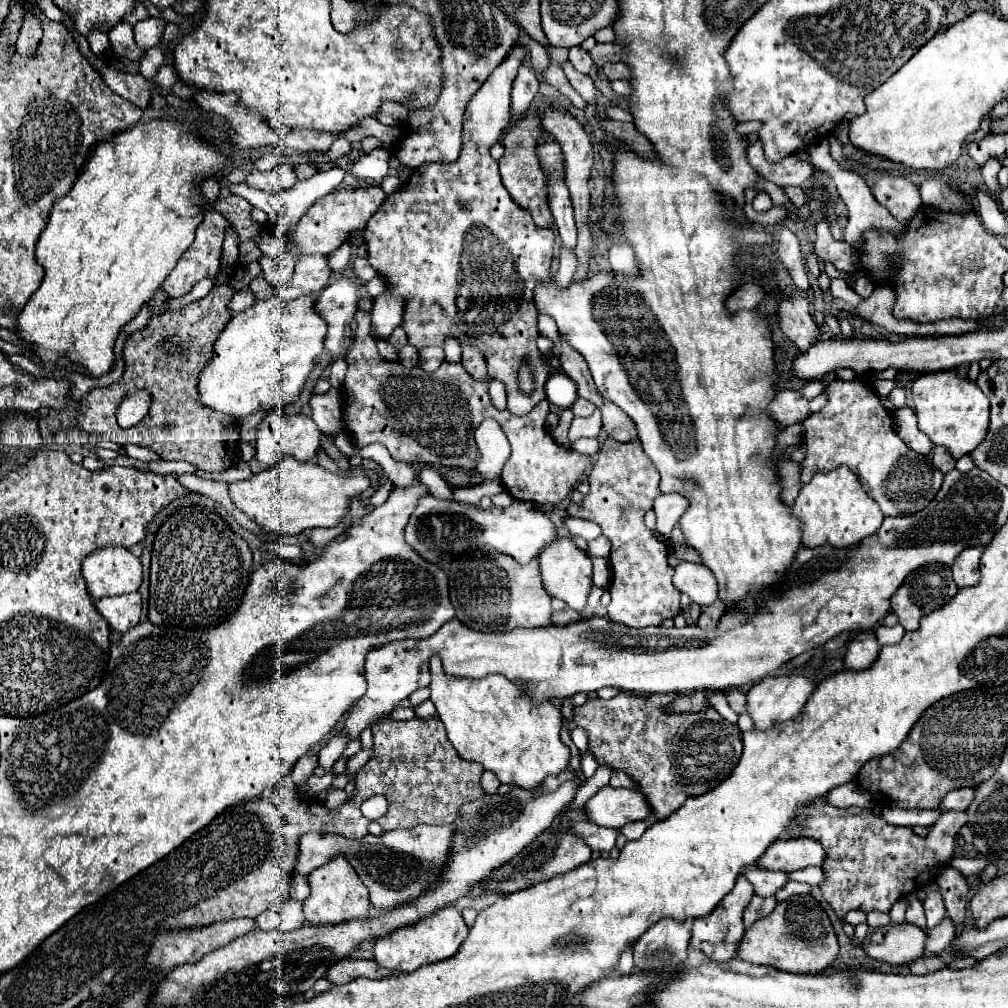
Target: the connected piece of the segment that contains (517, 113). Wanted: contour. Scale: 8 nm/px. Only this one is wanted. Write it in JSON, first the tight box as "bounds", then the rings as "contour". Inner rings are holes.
{"bounds":[511,64,539,120],"contour":[[[523,64],[519,68],[519,74],[513,82],[513,92],[511,92],[511,116],[513,116],[513,120],[517,120],[525,114],[525,110],[529,108],[537,90],[539,90],[537,76],[533,74],[533,70],[529,66]]]}

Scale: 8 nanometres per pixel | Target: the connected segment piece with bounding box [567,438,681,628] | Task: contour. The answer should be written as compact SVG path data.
M607 438L597 454L597 460L593 460L587 482L591 486L589 494L581 504L569 504L567 516L597 522L603 530L603 536L611 542L609 560L613 584L609 586L609 620L631 628L647 628L661 624L665 618L675 618L681 614L681 592L673 586L673 568L667 562L671 556L669 544L643 524L645 512L653 508L653 500L661 494L661 490L659 470L645 454L641 442L617 442Z

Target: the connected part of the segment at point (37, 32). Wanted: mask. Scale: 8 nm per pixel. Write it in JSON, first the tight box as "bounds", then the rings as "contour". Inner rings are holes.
{"bounds":[17,18,41,56],"contour":[[[25,18],[23,28],[19,32],[19,40],[17,40],[17,48],[23,56],[29,56],[31,52],[35,52],[37,44],[41,40],[41,26],[37,18]]]}

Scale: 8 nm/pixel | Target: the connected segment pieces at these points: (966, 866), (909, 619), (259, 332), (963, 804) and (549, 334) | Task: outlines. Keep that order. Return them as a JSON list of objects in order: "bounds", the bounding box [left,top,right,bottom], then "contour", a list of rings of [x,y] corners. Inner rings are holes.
[{"bounds":[949,856,989,876],"contour":[[[953,856],[949,858],[949,864],[953,868],[957,868],[959,872],[963,872],[965,876],[971,876],[971,874],[977,874],[981,872],[989,862],[985,856],[979,856],[979,858],[965,858],[965,856]]]},{"bounds":[891,564,957,630],"contour":[[[931,564],[931,566],[923,566],[919,570],[915,570],[911,574],[911,578],[905,578],[903,586],[899,586],[899,590],[891,598],[891,610],[897,614],[899,624],[905,630],[917,630],[919,628],[919,620],[925,614],[945,606],[955,594],[957,594],[957,586],[955,586],[955,582],[951,578],[951,570],[947,566]]]},{"bounds":[199,296,327,420],"contour":[[[271,296],[267,300],[257,300],[247,310],[235,314],[227,324],[227,328],[223,330],[223,334],[217,338],[215,356],[211,364],[201,372],[199,380],[201,402],[213,410],[233,414],[239,420],[257,410],[283,408],[295,402],[309,374],[315,368],[315,358],[325,352],[323,346],[325,334],[327,334],[327,324],[315,310],[313,296],[301,296],[295,300],[277,300],[277,296]]]},{"bounds":[939,788,975,812],"contour":[[[963,788],[963,790],[955,790],[955,792],[949,792],[941,804],[939,804],[939,810],[941,812],[947,812],[947,810],[965,810],[969,804],[971,804],[971,798],[975,796],[975,790],[973,788]]]},{"bounds":[539,316,559,354],"contour":[[[539,316],[539,334],[545,336],[545,338],[549,338],[553,342],[553,352],[557,354],[557,348],[559,348],[559,330],[557,330],[553,318]]]}]

